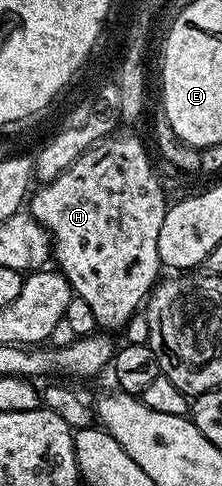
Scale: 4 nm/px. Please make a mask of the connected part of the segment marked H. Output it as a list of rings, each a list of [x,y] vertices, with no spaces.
[[[114,133],[78,156],[59,176],[38,187],[28,199],[27,210],[49,234],[56,265],[73,287],[74,295],[87,300],[98,327],[105,332],[120,331],[142,309],[158,281],[157,269],[163,266],[159,256],[159,228],[163,228],[167,201],[144,144],[133,134]]]

